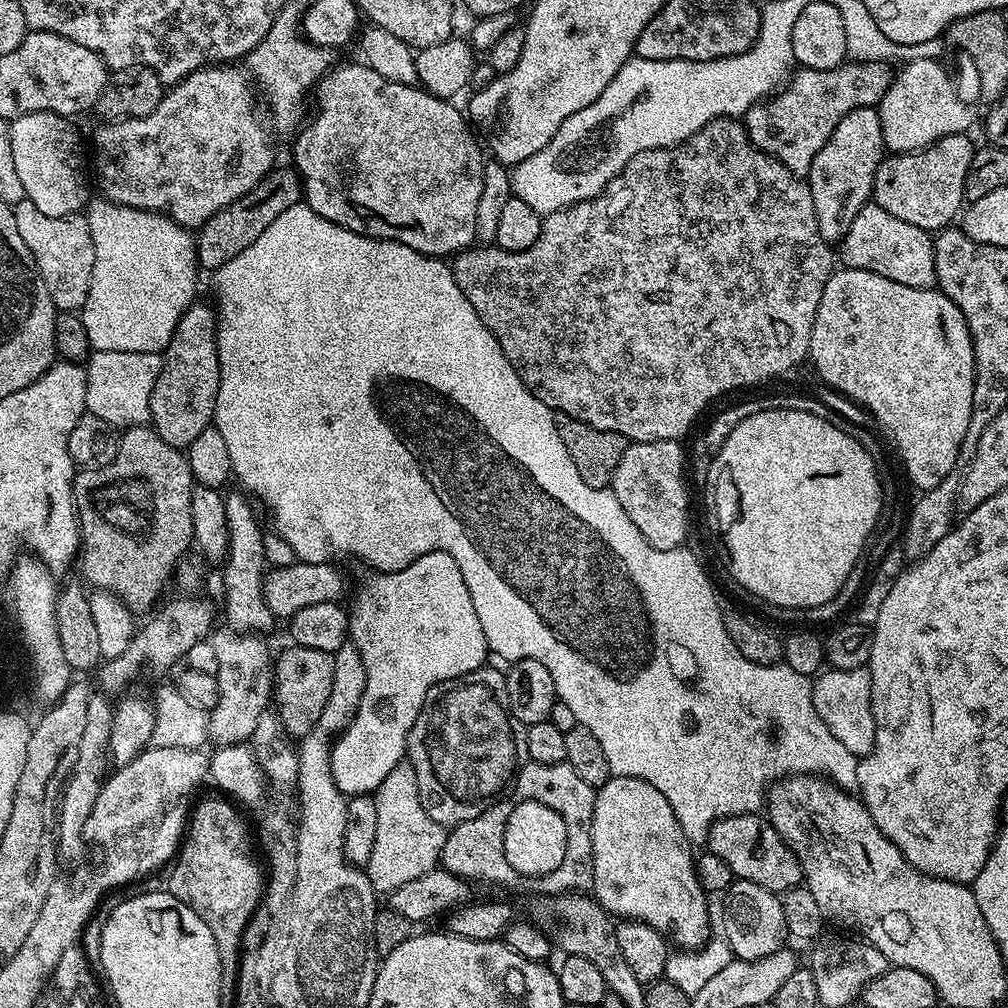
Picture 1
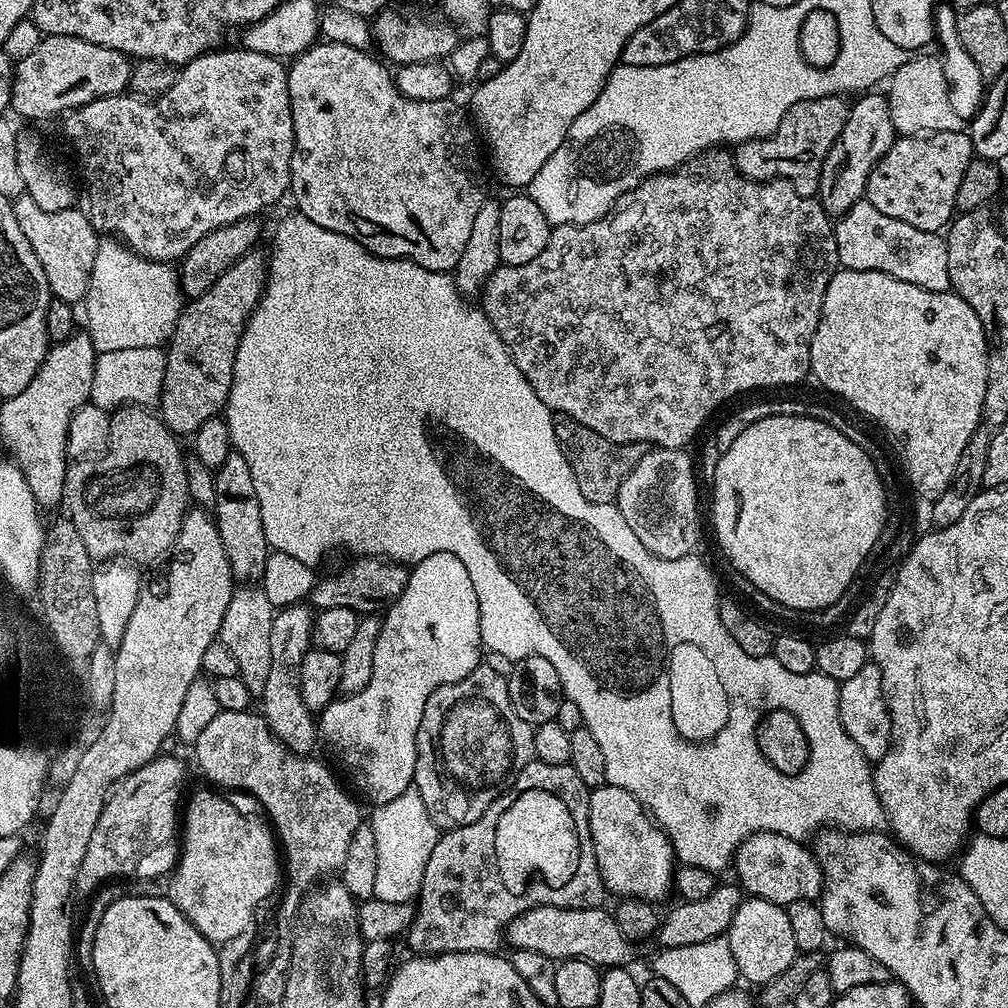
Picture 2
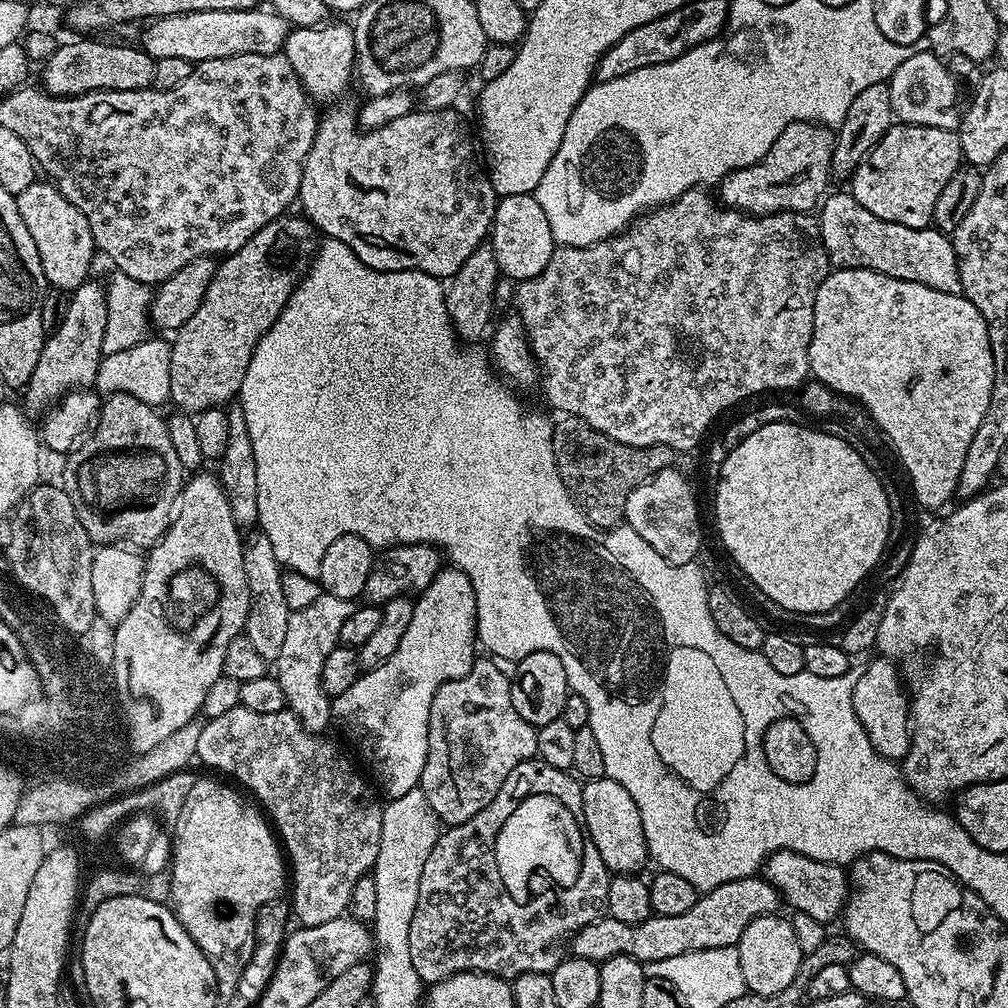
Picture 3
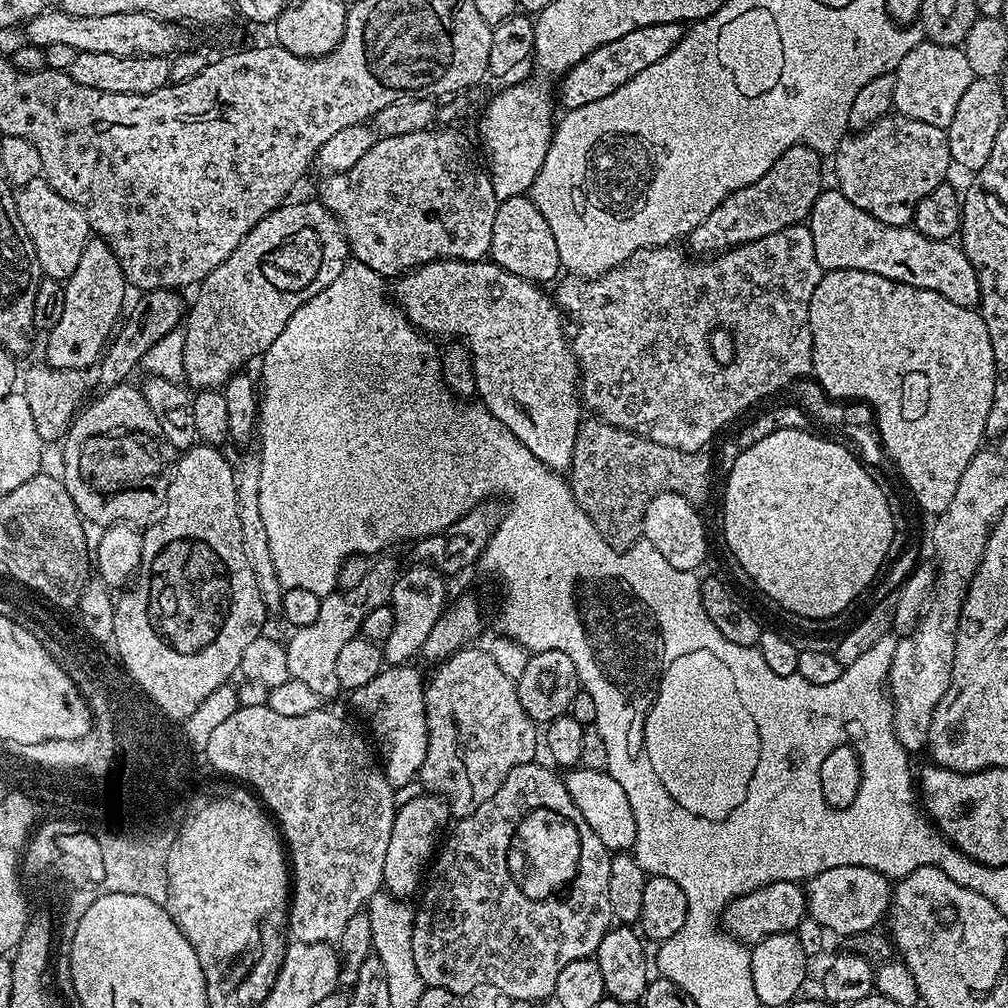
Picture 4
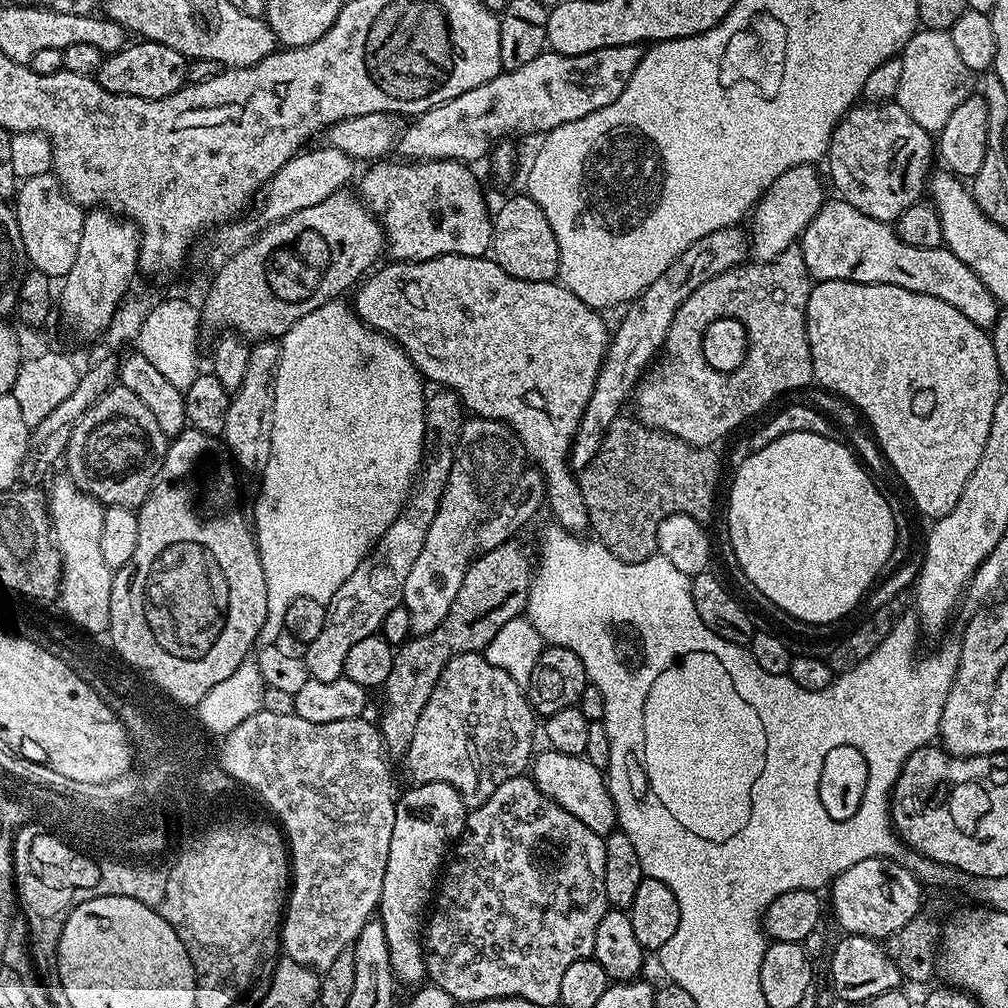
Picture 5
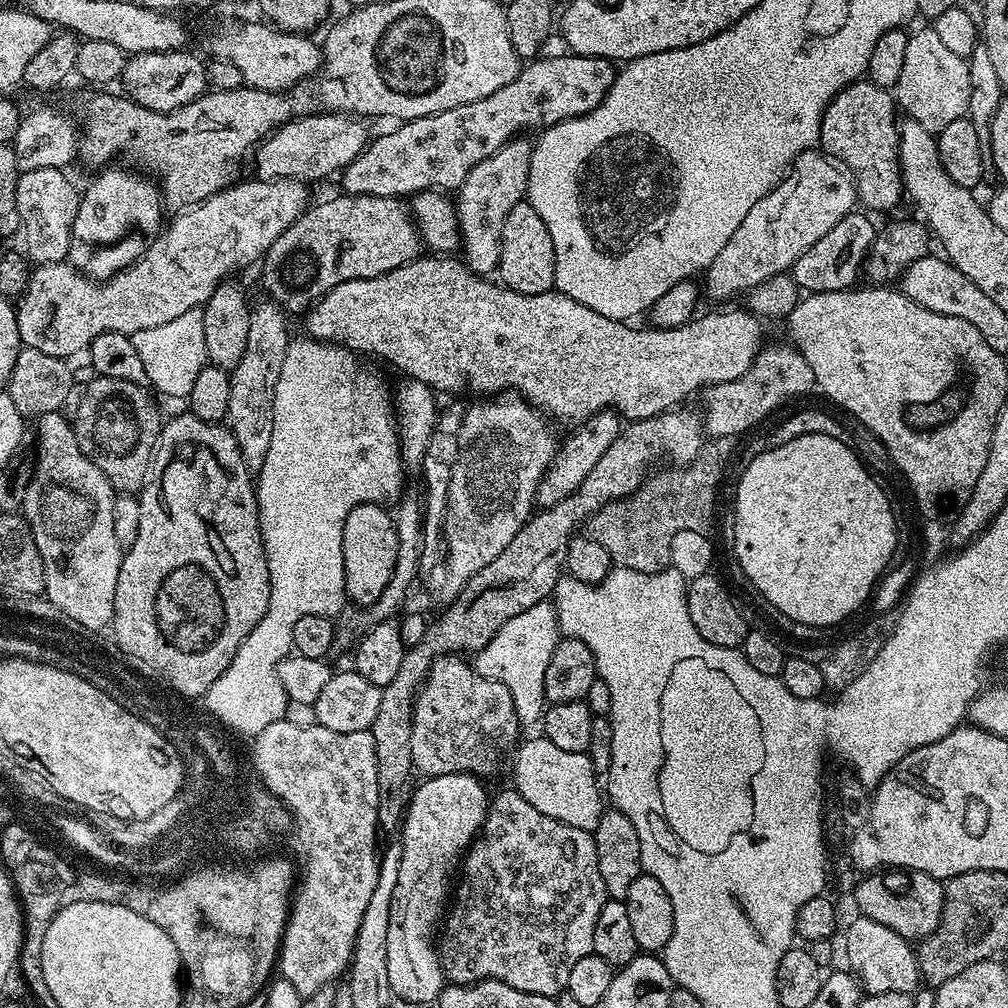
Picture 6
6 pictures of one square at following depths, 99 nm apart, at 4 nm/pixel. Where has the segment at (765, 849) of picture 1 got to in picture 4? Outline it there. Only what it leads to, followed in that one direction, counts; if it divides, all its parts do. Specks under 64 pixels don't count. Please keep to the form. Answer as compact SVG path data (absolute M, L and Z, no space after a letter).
M834 866L834 870L822 870L822 874L814 874L806 881L804 897L808 899L808 915L813 916L822 925L825 933L847 938L859 932L870 932L876 924L885 919L892 895L893 885L889 877L878 870L870 870L866 866Z

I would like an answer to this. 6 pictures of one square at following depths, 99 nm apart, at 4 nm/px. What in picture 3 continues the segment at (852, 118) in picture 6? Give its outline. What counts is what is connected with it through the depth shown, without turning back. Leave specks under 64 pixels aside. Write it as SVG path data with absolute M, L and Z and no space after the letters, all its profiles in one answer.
M896 122L856 167L850 177L850 191L859 204L870 210L870 214L878 214L878 218L886 222L926 228L932 224L938 194L942 194L946 182L954 178L960 167L960 138L955 131Z

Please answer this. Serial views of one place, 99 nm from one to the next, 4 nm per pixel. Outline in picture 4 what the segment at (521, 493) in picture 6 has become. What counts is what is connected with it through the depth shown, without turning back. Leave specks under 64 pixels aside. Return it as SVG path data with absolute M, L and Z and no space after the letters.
M413 563L399 573L394 582L390 605L394 614L394 626L390 636L382 643L385 665L404 666L415 656L419 657L424 650L426 638L430 638L430 630L440 621L444 613L446 601L449 599L445 577L431 564Z

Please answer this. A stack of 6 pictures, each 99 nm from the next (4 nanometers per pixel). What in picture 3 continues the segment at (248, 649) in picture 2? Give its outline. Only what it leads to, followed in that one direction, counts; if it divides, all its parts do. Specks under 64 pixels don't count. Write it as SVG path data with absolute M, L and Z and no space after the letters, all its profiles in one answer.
M252 530L247 533L244 540L244 565L246 586L250 590L250 610L247 614L244 635L253 642L254 650L260 653L267 663L272 664L282 650L290 611L280 589L282 569L278 558L274 558L274 546L264 532Z

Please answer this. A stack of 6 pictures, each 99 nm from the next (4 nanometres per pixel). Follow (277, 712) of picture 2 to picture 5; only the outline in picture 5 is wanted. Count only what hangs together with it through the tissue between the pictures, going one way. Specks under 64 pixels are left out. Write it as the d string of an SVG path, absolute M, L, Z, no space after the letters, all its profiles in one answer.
M441 443L437 447L433 451L431 449L421 461L420 471L413 480L403 509L380 539L373 557L365 557L358 569L350 574L346 582L326 602L322 634L318 634L318 638L307 644L302 652L302 659L308 667L311 679L318 682L334 682L341 679L346 654L350 649L357 642L362 642L362 638L377 635L383 626L383 619L390 610L403 603L406 577L410 574L423 543L426 542L426 532L434 520L434 514L437 513L437 506L449 480L450 468L453 466L455 445Z

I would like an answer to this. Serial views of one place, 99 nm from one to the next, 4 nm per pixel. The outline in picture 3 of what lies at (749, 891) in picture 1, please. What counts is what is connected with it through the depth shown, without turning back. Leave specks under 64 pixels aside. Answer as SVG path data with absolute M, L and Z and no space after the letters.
M773 914L754 918L746 930L742 930L742 938L735 947L735 952L742 962L742 978L747 991L769 996L778 994L778 990L786 990L790 982L794 982L794 974L798 974L798 966L805 952L798 946L798 937L794 934L791 919L783 915Z

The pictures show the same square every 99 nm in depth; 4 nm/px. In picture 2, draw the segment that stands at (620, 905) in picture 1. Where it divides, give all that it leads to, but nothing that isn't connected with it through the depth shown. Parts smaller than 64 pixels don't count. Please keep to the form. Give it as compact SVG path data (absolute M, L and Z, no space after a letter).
M607 782L591 789L588 821L600 877L609 893L617 892L620 898L660 902L670 892L674 875L672 844L634 794Z

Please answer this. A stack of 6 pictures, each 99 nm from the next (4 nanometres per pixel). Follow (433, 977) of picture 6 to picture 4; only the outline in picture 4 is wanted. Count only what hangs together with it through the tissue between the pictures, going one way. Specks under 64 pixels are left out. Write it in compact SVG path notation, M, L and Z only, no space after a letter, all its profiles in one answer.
M425 794L418 798L410 798L410 802L397 807L394 826L390 830L390 846L386 846L384 867L383 885L391 895L397 898L412 898L408 896L417 895L422 877L441 843L442 833L445 831L444 823L447 820L450 820L448 805L440 796Z

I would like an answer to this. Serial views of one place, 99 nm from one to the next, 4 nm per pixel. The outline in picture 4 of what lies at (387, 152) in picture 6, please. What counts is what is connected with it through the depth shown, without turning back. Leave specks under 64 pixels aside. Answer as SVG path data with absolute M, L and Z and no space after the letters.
M684 24L642 26L638 30L630 30L630 34L622 34L622 38L614 38L614 42L606 42L606 46L598 46L598 50L590 50L590 54L564 73L559 81L559 103L561 100L565 109L577 108L614 94L614 90L618 90L618 86L626 86L634 74L646 70L646 66L654 66L654 62L662 62L662 58L666 58L666 54L670 54L674 45L683 38L685 31Z

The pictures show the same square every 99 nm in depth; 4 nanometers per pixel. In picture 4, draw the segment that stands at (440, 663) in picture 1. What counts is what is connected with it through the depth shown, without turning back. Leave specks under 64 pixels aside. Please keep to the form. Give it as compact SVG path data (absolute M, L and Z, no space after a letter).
M388 666L366 686L351 689L352 708L368 723L371 739L378 749L384 777L393 789L417 779L428 745L428 723L424 717L425 677L420 677L416 666Z

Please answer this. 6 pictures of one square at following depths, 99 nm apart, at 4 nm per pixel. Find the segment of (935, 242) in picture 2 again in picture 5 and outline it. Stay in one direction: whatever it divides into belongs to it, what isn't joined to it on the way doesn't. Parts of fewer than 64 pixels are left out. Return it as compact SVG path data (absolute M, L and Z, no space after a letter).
M825 199L824 205L800 237L798 247L813 281L853 280L863 284L902 286L902 290L950 302L954 310L966 314L966 318L970 318L970 322L979 328L991 329L996 322L996 299L990 290L986 290L982 278L978 278L978 274L974 274L962 258L954 258L952 251L943 246L910 246L898 238L891 223L870 218L862 214L862 210L854 210L854 206L845 200Z

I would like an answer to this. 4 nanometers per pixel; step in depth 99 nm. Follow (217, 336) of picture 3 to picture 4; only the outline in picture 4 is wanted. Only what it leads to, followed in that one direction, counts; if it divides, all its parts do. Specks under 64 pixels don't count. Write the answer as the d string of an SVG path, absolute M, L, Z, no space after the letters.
M316 198L304 200L301 204L292 203L285 202L279 208L274 209L269 216L262 218L262 222L258 222L258 226L254 226L254 230L250 230L250 234L246 234L246 238L242 238L242 242L230 254L230 258L226 258L226 262L222 262L222 266L218 266L205 280L200 281L195 289L195 292L197 291L196 301L193 304L191 301L190 307L186 312L186 323L183 325L184 349L182 350L182 366L184 367L184 380L189 389L223 389L224 383L231 376L235 376L237 372L248 366L244 364L250 363L255 356L256 359L263 357L264 352L270 350L274 338L278 338L278 334L282 334L286 322L290 322L290 314L294 314L294 310L298 310L298 306L310 302L310 298L322 294L322 290L326 290L326 286L330 286L330 282L334 282L334 278L338 278L338 274L342 274L345 264L349 263L348 240L344 237L344 229L340 227L339 220L333 216L332 212Z

